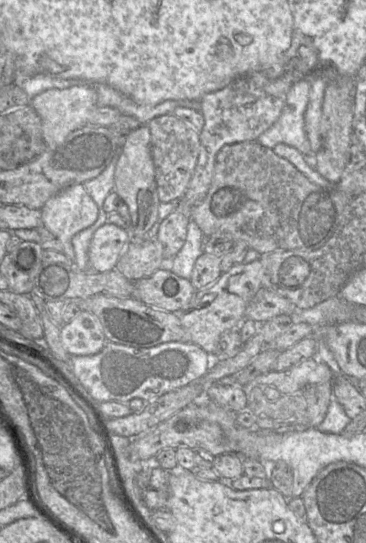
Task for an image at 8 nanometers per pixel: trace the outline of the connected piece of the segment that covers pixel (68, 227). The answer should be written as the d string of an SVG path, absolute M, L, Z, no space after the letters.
M75 184L52 196L40 210L43 227L61 242L63 253L75 262L72 237L96 222L97 204L83 184Z

